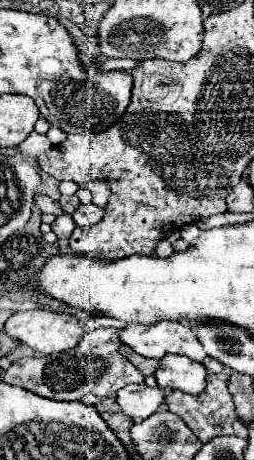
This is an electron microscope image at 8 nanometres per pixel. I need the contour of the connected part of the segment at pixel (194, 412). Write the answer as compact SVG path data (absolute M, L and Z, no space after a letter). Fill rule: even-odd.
M221 371L217 375L209 373L207 375L207 387L205 387L203 393L189 395L189 393L183 393L183 391L173 391L165 399L169 411L179 415L181 419L185 419L187 427L193 429L193 433L201 439L201 443L209 443L217 435L231 435L233 433L233 421L235 421L237 413L235 413L233 397L227 391L227 383L229 383L229 371Z

